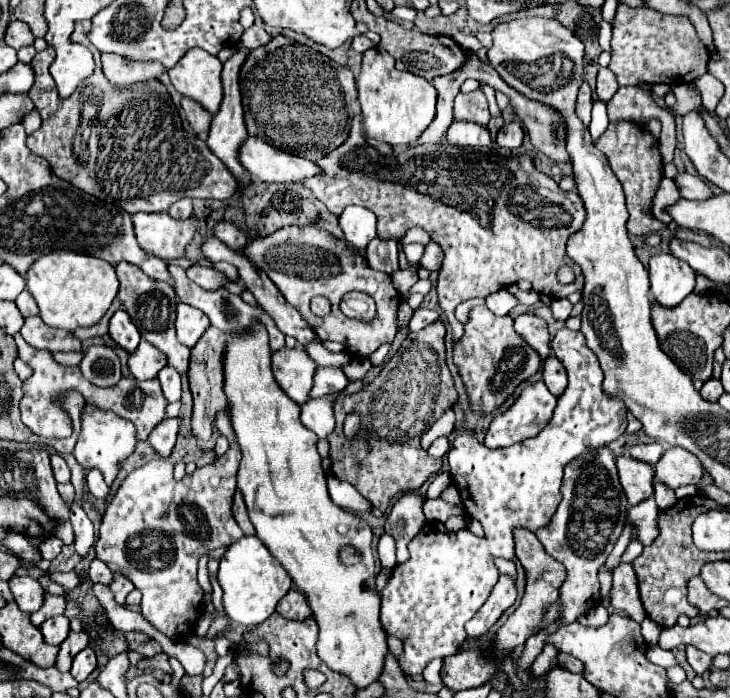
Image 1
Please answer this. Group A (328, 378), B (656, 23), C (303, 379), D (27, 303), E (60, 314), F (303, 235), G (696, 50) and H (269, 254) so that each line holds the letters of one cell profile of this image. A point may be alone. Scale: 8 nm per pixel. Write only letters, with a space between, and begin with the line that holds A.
A
B G
C
D
E
F H

